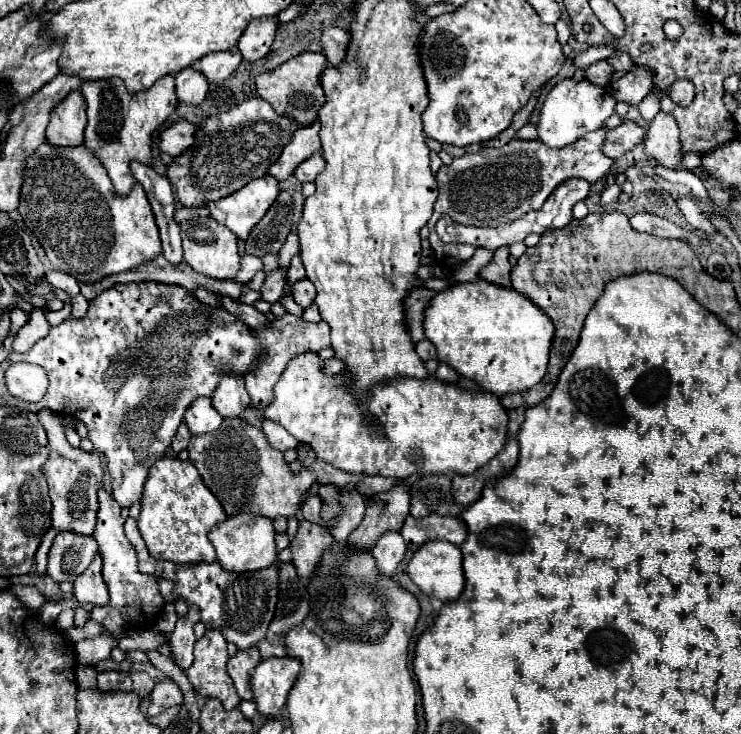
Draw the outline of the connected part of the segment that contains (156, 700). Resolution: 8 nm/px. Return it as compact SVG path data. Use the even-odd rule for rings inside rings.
M172 680L158 682L150 696L152 696L150 706L162 706L164 710L168 710L170 706L180 706L182 704L182 692Z

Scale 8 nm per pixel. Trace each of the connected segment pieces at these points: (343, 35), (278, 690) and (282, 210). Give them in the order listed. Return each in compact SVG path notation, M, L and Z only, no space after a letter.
M326 28L322 32L322 46L324 46L324 54L328 58L328 62L332 66L338 66L348 50L348 42L350 42L350 32L342 30L342 28Z
M292 656L262 660L256 670L252 670L252 690L254 702L258 702L258 712L264 716L278 716L286 704L290 686L296 682L300 672L300 662Z
M280 192L276 202L268 208L268 214L260 220L260 226L252 230L252 234L246 240L246 254L266 256L270 252L278 252L292 230L292 196L288 192Z

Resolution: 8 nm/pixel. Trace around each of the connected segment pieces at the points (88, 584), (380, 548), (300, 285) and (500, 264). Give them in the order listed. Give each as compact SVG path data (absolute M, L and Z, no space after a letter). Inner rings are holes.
M96 556L92 566L88 566L88 570L84 570L84 574L80 574L80 578L76 578L74 598L80 604L92 604L92 606L108 604L108 588L104 586L100 570L102 570L102 562L100 562L100 556Z
M398 532L386 534L386 538L380 538L380 544L374 546L372 550L378 574L384 578L392 578L400 560L404 558L404 552L406 552L406 544Z
M302 278L292 286L292 296L302 308L308 308L316 298L316 288L312 286L312 282L308 278Z
M498 248L490 264L480 270L480 278L486 282L494 282L502 288L510 288L510 264L508 264L508 248Z

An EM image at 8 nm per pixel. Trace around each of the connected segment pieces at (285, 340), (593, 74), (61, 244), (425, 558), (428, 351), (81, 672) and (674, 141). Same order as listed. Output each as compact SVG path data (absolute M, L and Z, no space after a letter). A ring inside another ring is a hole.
M284 314L282 318L278 318L270 326L254 330L254 332L260 338L260 344L264 346L264 358L260 360L260 364L256 364L244 376L244 380L246 380L246 390L248 390L250 398L252 398L252 408L256 408L258 412L264 412L266 406L274 400L274 386L280 380L286 366L290 364L290 360L294 360L296 356L300 356L304 352L316 352L316 350L328 348L330 346L330 330L328 330L326 322L312 324L312 322L304 322L298 316Z
M606 60L594 62L592 66L586 68L586 74L584 74L584 78L594 80L594 84L598 86L608 86L612 82L612 76L614 76L614 68Z
M40 146L36 158L24 166L24 186L20 192L18 212L24 224L40 240L54 270L66 272L78 282L98 282L112 274L134 270L136 266L150 262L162 254L162 240L144 188L136 184L128 196L116 196L104 166L100 166L100 162L96 162L92 152L84 146Z
M428 542L408 564L408 574L414 584L442 602L452 602L464 590L462 554L450 542Z
M426 338L416 344L416 352L418 352L418 356L420 356L422 360L436 358L436 348L434 348L434 344L432 344L430 340L426 340Z
M80 666L75 671L76 683L80 688L95 689L90 687L92 683L97 685L97 670L94 666Z
M658 112L656 118L650 122L646 132L646 156L658 160L662 166L680 170L682 166L682 152L680 152L680 130L676 118L666 112Z

